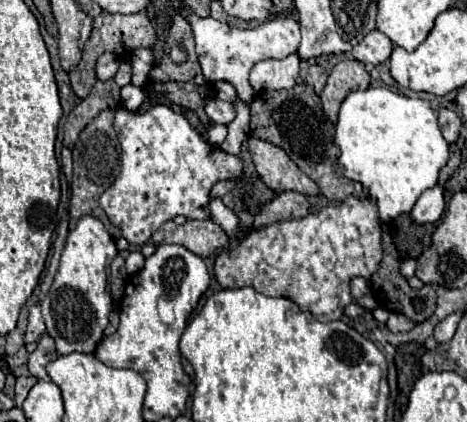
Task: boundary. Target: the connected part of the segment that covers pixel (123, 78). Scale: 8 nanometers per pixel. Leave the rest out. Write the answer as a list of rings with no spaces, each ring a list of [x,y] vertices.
[[[124,61],[124,63],[120,63],[120,67],[118,67],[118,71],[116,71],[114,81],[122,87],[122,85],[128,85],[128,83],[130,83],[130,79],[132,79],[132,65]]]

